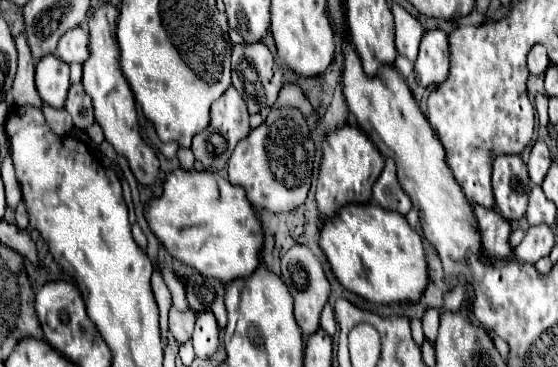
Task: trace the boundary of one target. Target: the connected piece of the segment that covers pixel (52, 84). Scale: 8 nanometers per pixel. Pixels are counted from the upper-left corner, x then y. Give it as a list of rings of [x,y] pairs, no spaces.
[[[45,56],[35,66],[35,82],[41,100],[53,108],[63,108],[69,92],[69,66],[57,56]]]

